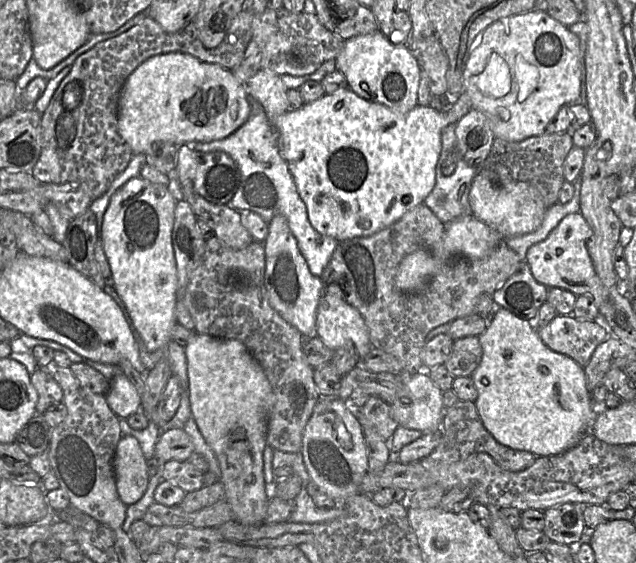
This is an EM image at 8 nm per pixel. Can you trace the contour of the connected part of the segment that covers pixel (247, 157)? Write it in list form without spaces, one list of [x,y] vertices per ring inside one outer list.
[[[248,96],[248,102],[251,108],[250,116],[234,133],[211,142],[191,142],[187,146],[199,152],[222,151],[230,155],[239,166],[241,183],[231,201],[226,205],[235,210],[253,211],[266,223],[275,216],[285,217],[311,274],[321,278],[339,241],[320,234],[311,225],[306,205],[297,191],[286,161],[280,155],[272,124],[257,100]]]

